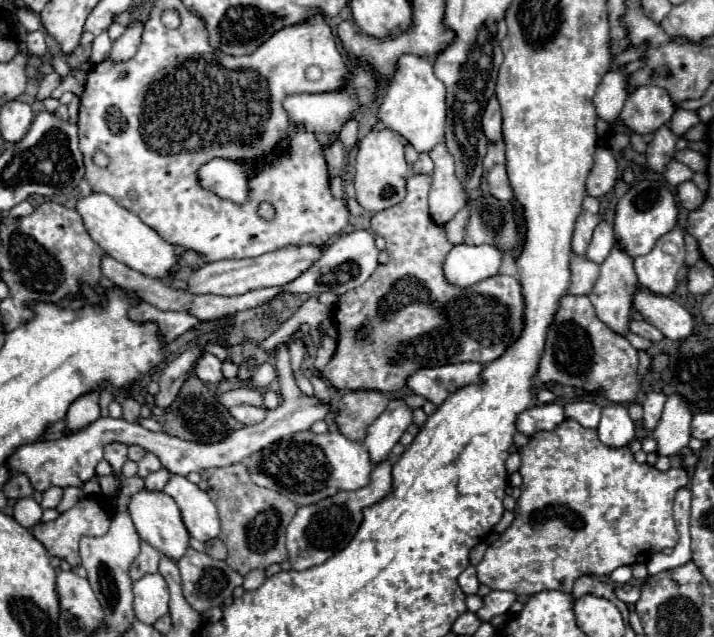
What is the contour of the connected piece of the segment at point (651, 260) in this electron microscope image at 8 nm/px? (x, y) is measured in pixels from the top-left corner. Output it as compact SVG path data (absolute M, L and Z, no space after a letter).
M676 225L658 239L648 255L634 259L638 283L656 295L670 295L678 285L676 277L684 265L684 255L684 231Z

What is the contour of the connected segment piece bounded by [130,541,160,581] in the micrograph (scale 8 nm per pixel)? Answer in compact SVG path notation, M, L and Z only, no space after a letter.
M142 541L140 543L140 555L132 563L130 577L136 581L136 579L144 577L146 573L156 573L158 571L158 561L160 561L160 553L152 545Z

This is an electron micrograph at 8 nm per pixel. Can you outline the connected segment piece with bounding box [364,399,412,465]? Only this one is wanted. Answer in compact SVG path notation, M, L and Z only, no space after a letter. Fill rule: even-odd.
M392 399L388 409L372 423L372 427L368 427L368 435L364 437L364 445L370 453L372 465L378 465L388 459L392 447L398 443L410 423L412 411L402 399Z

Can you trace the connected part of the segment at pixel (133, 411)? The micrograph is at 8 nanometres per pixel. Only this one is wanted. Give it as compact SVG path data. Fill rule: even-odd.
M126 399L126 401L122 403L122 409L124 409L122 419L126 419L128 423L138 421L138 417L140 417L140 405L138 405L134 399Z

